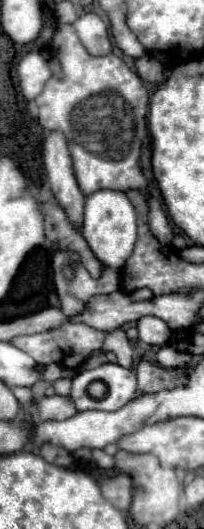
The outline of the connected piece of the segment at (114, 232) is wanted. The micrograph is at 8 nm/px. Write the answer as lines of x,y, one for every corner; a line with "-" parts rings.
99,190
87,196
81,234
87,240
91,252
101,260
103,266
121,270
121,266
125,266
125,258
129,258
129,254
133,252
133,244
137,240
137,216
125,192

